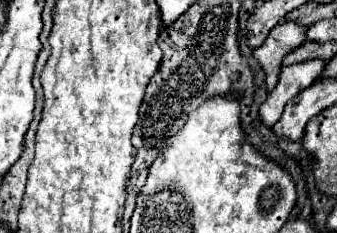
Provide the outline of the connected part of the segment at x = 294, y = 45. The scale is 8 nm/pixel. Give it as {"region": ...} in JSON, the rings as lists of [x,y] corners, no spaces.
{"region":[[[294,21],[278,23],[270,31],[264,45],[254,49],[254,57],[258,59],[258,63],[262,65],[262,69],[266,73],[266,89],[268,91],[272,91],[278,83],[278,75],[280,75],[284,57],[290,51],[298,49],[306,41],[306,31],[308,31],[308,27],[294,23]]]}

